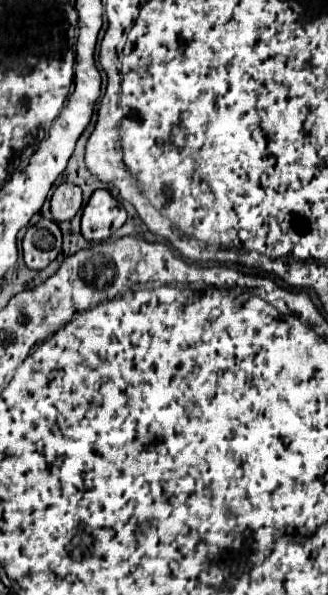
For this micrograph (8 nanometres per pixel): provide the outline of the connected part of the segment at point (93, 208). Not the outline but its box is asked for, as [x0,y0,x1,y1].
[81,189,127,243]

